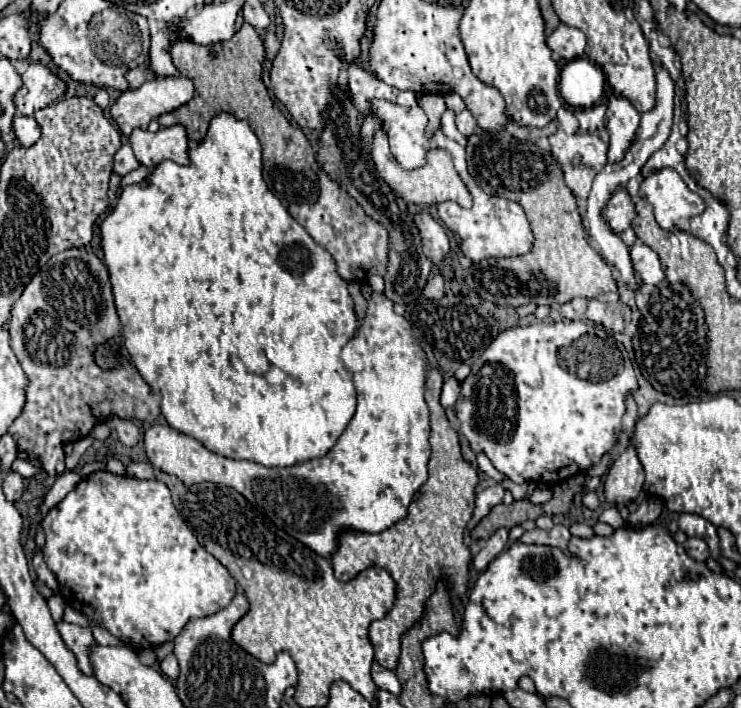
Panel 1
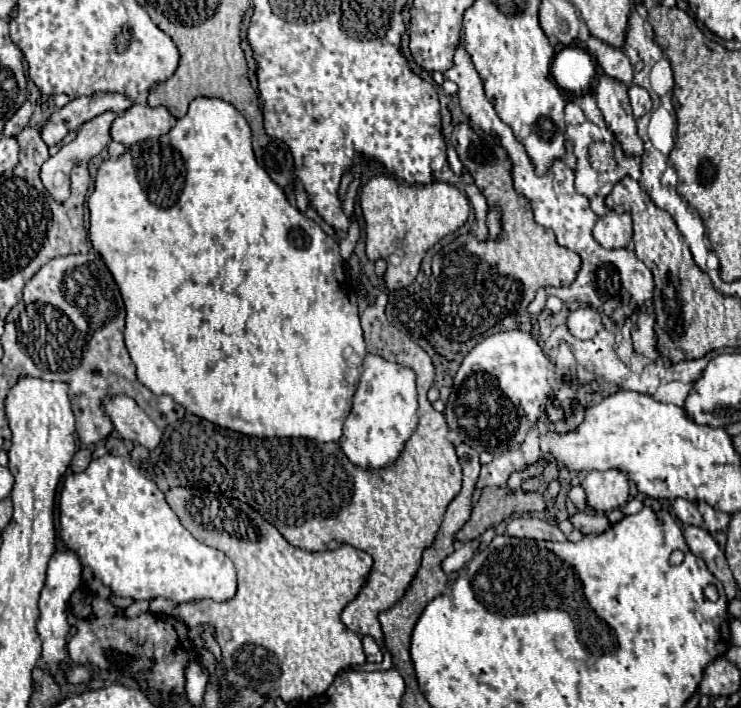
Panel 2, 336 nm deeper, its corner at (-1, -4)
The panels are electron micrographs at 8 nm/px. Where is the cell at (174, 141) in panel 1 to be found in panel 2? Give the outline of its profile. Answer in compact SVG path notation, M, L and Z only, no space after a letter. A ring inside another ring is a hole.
M134 103L128 107L124 113L116 115L110 135L114 141L124 143L126 147L146 141L150 137L160 137L170 129L172 125L172 115L168 113L166 107L148 107Z

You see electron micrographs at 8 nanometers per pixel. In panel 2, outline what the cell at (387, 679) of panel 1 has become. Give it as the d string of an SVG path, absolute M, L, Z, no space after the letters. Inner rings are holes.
M364 635L364 637L362 637L362 645L364 645L366 659L368 659L370 663L380 663L380 661L382 661L382 651L380 651L380 645L376 643L374 637Z

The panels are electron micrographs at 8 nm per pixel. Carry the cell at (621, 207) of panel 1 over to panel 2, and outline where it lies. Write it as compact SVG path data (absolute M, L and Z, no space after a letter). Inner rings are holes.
M610 211L596 221L592 235L604 249L628 247L632 241L632 217L628 213L618 215Z

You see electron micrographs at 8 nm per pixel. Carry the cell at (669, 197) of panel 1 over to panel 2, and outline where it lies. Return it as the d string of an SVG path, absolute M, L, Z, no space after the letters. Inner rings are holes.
M602 75L596 85L598 107L606 119L606 125L614 131L622 149L630 155L642 155L642 141L636 133L636 121L632 117L630 101L628 101L628 85Z

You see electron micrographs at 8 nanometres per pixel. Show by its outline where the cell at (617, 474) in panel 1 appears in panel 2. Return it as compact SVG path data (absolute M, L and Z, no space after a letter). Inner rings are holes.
M618 469L590 471L582 481L586 491L586 505L594 511L620 509L628 499L628 477Z

